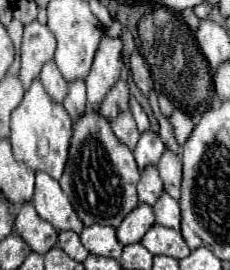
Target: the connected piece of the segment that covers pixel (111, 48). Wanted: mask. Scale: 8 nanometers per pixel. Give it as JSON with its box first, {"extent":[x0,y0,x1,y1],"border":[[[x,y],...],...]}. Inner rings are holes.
{"extent":[85,34,123,110],"border":[[[103,34],[95,60],[93,60],[93,66],[91,66],[91,72],[85,78],[87,100],[95,110],[99,108],[101,100],[105,98],[105,94],[111,90],[111,86],[119,78],[119,72],[123,68],[121,50],[123,50],[121,38],[111,38],[111,36]]]}

